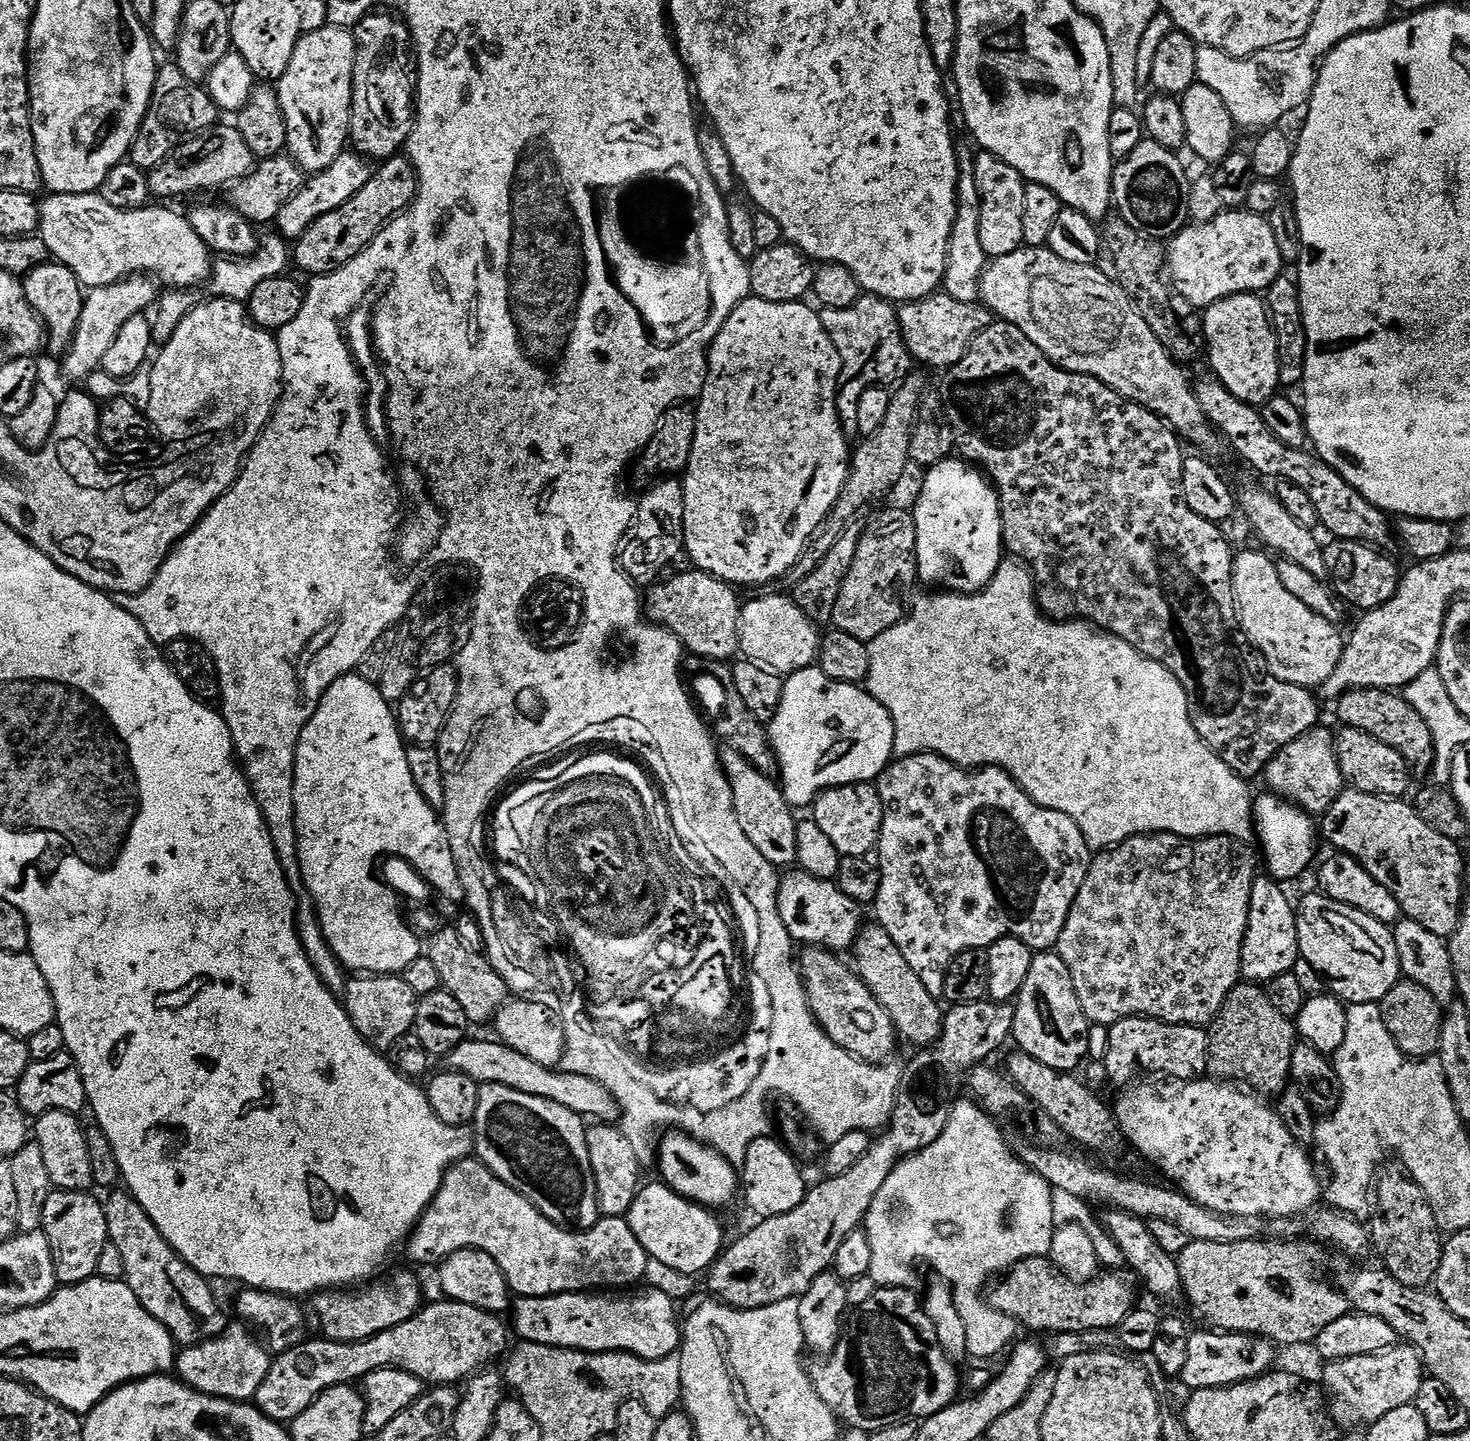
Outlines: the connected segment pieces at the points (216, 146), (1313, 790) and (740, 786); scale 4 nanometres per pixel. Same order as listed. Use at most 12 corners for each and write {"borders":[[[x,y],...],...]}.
{"borders":[[[235,126],[184,141],[147,173],[160,202],[224,188],[254,167]],[[1333,729],[1294,738],[1267,791],[1323,814],[1345,791]],[[733,748],[720,752],[734,814],[777,870],[798,854],[783,787]]]}

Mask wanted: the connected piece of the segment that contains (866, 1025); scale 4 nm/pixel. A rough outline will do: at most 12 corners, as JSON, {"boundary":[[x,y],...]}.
{"boundary":[[837,953],[798,967],[816,1021],[867,1064],[893,1059],[890,1014]]}

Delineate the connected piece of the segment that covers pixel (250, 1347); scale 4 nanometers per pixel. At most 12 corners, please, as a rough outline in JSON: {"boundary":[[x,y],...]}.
{"boundary":[[232,1322],[181,1347],[174,1372],[202,1394],[248,1402],[273,1357]]}

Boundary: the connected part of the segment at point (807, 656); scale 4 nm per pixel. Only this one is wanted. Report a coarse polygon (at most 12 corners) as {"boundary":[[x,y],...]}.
{"boundary":[[791,595],[741,607],[740,652],[781,674],[811,668],[821,629]]}

